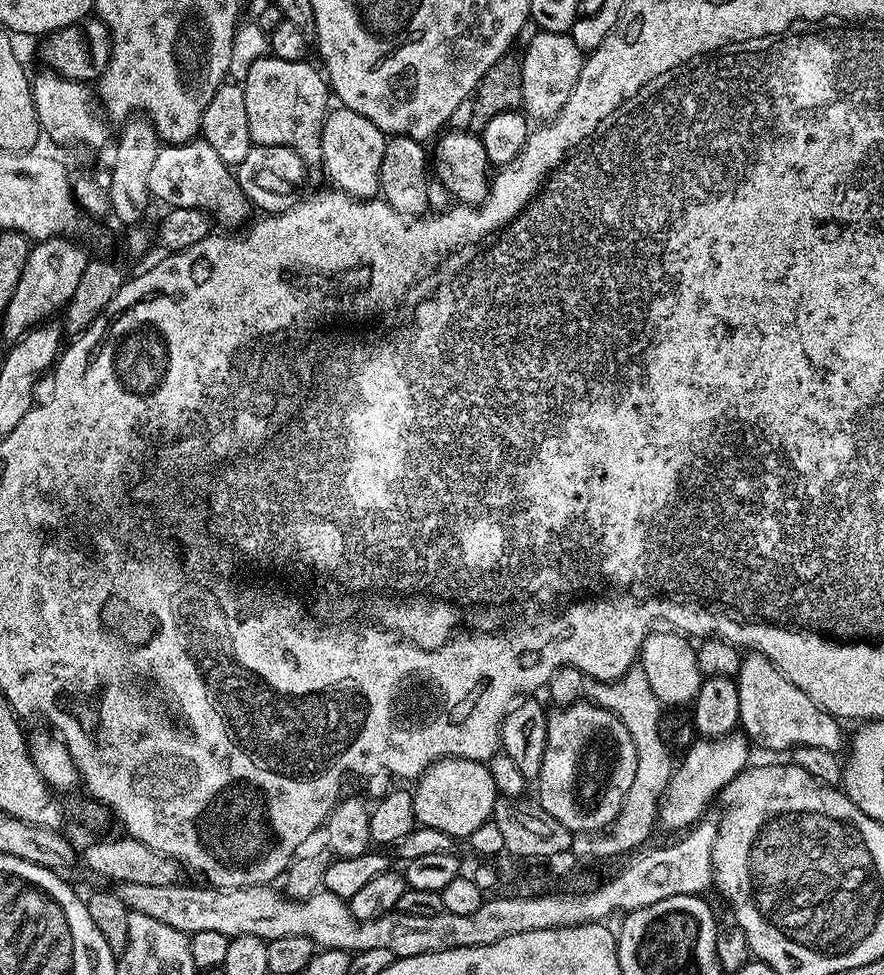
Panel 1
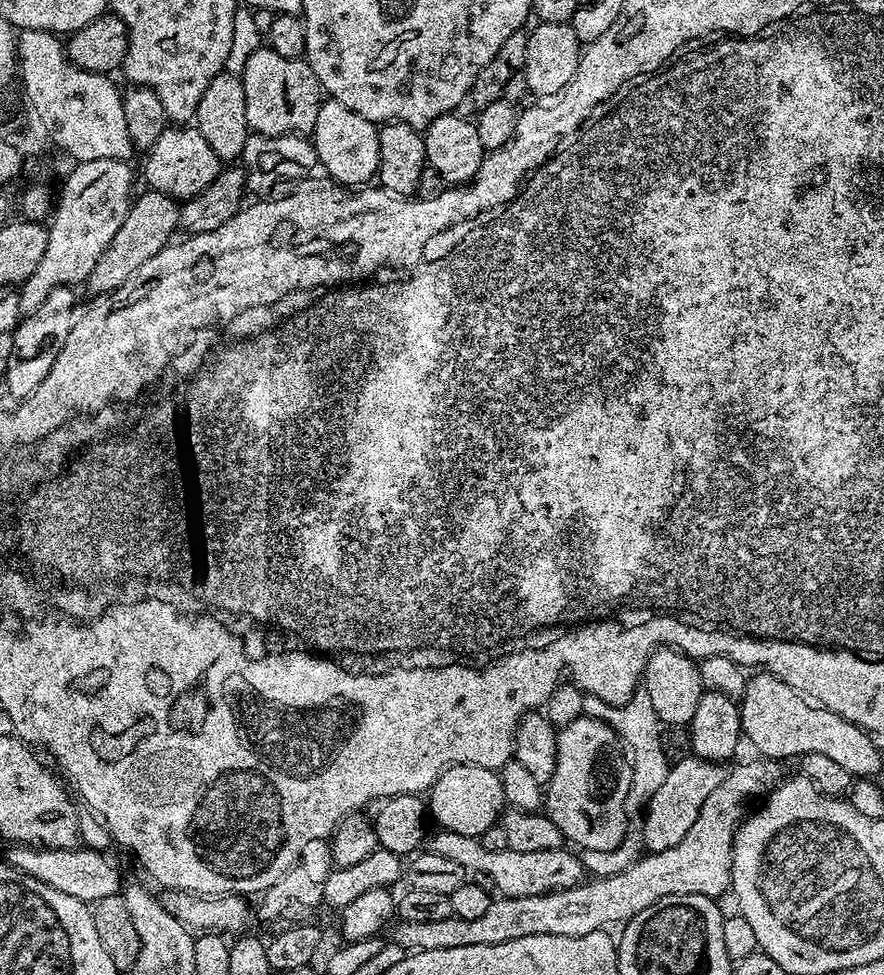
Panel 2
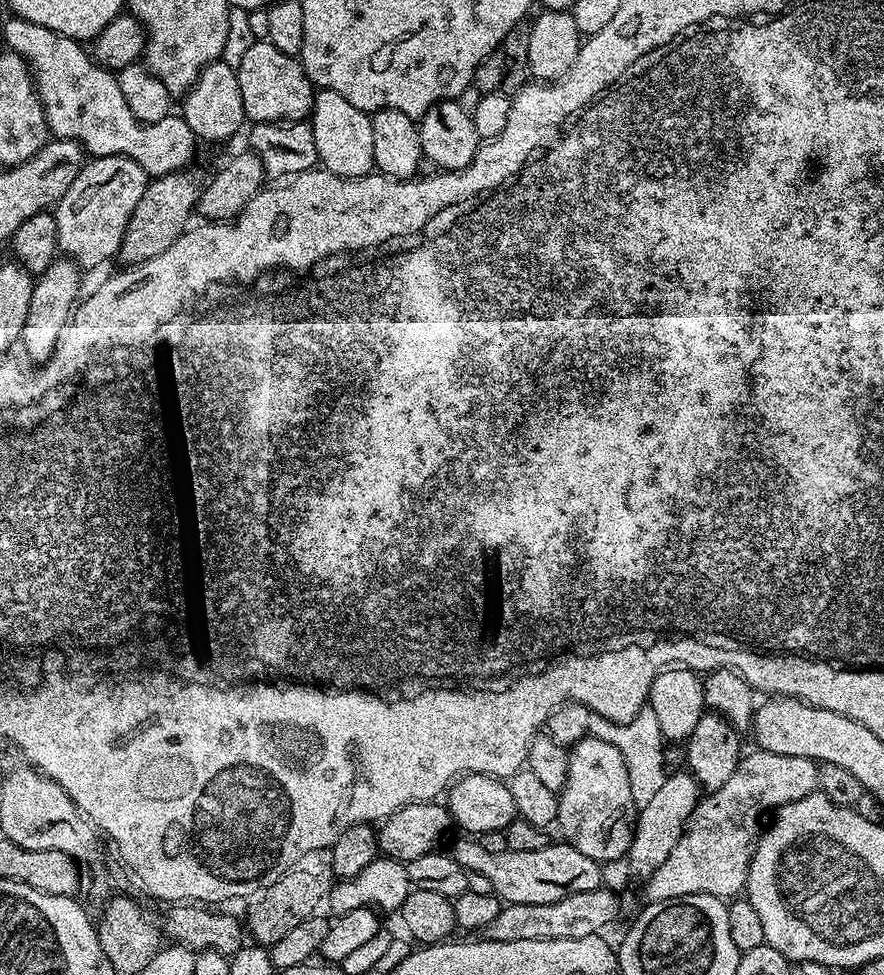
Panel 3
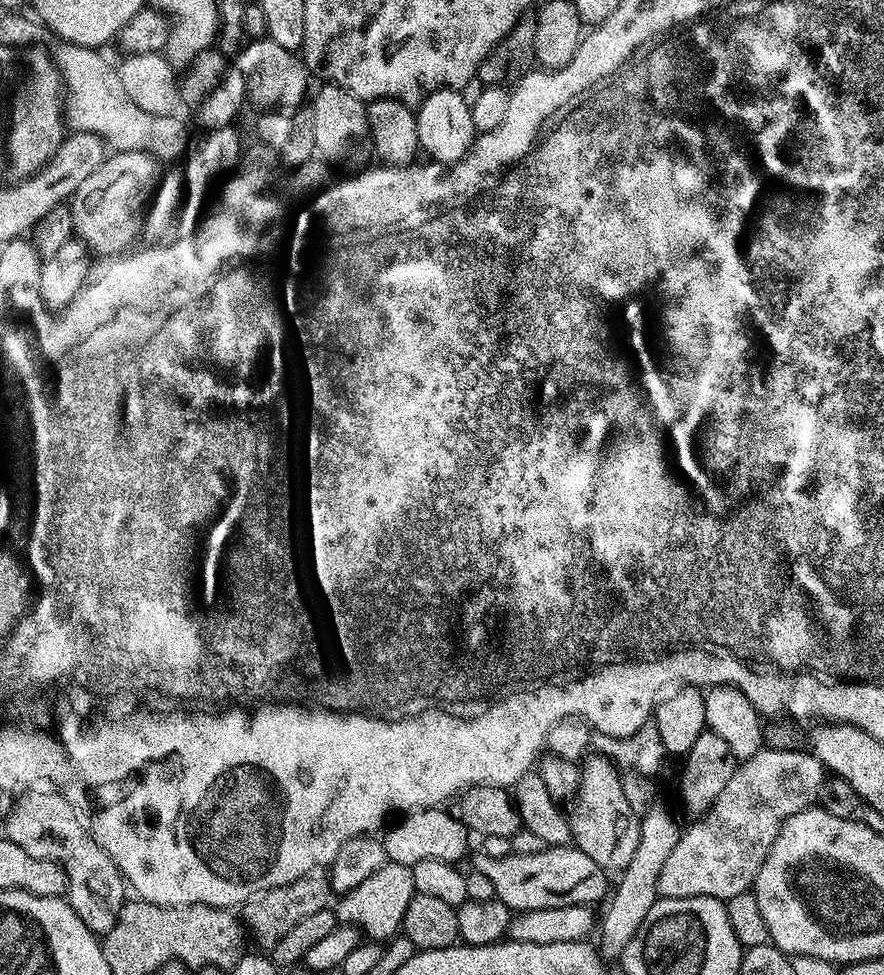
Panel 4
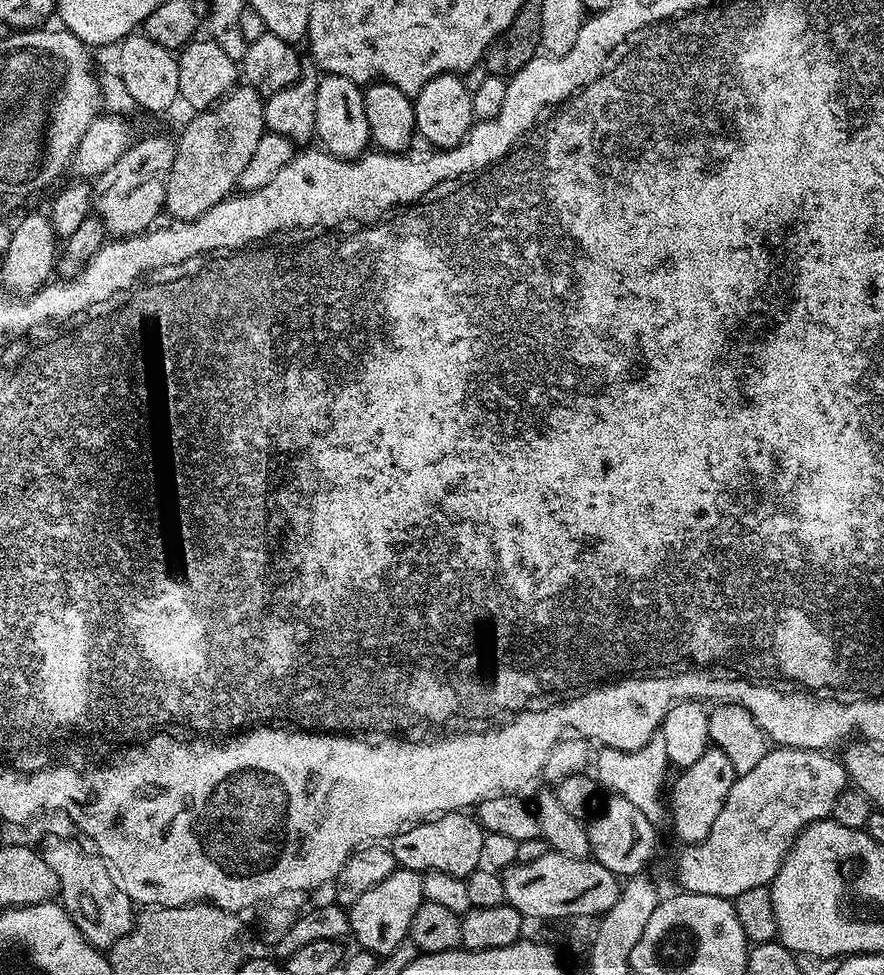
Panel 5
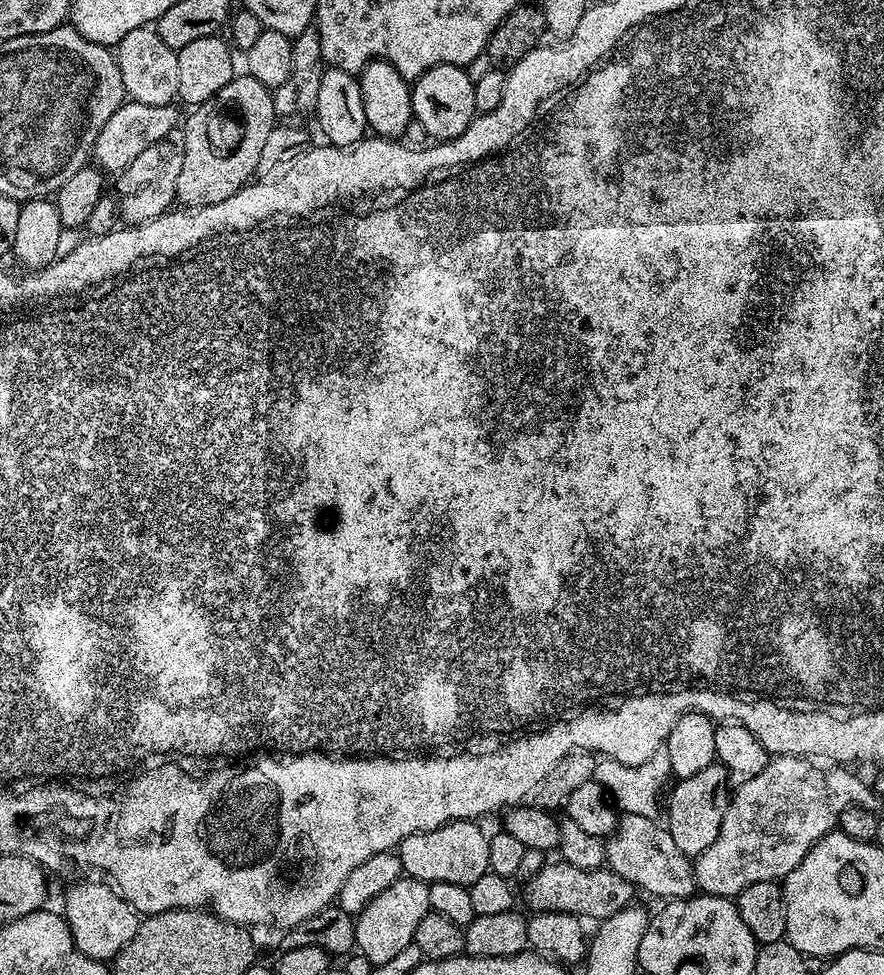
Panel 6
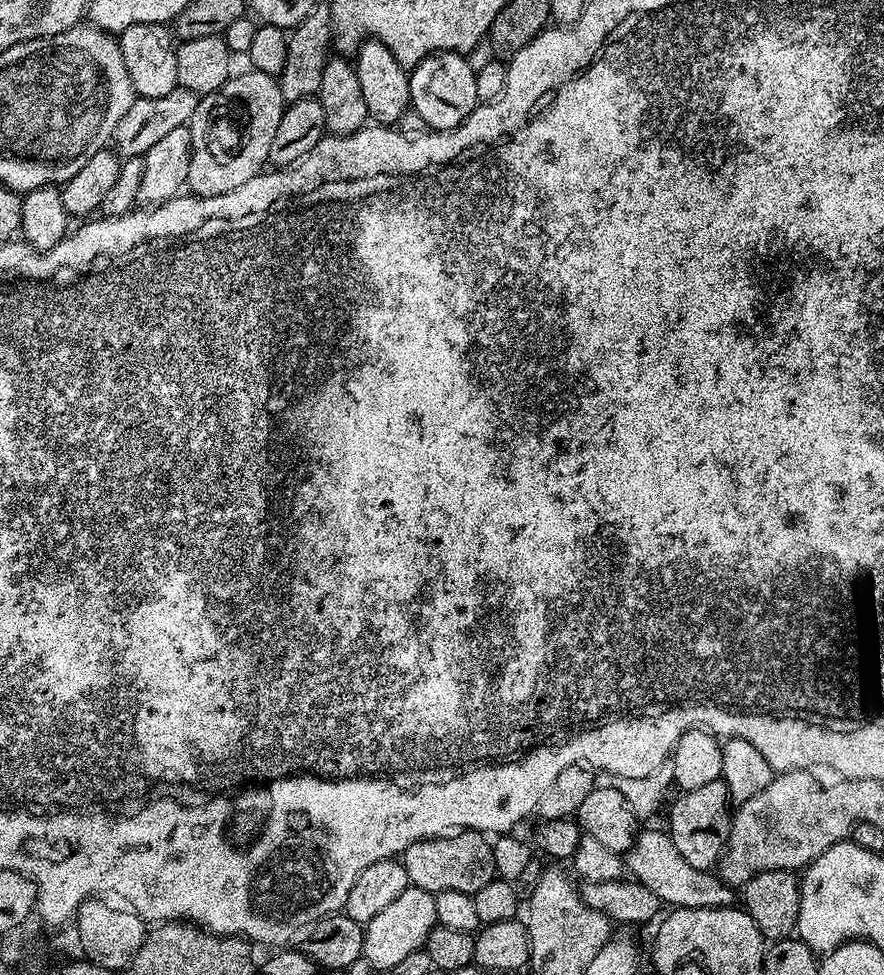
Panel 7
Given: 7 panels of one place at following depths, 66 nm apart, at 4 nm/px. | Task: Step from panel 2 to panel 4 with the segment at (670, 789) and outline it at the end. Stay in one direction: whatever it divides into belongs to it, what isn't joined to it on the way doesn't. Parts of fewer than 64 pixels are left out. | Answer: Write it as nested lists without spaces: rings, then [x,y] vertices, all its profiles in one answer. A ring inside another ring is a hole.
[[[649,807],[648,813],[640,816],[640,841],[638,850],[634,852],[634,858],[630,860],[626,867],[619,873],[620,881],[615,881],[614,891],[607,901],[608,909],[604,912],[604,917],[598,920],[598,936],[600,932],[600,944],[598,951],[605,958],[623,957],[626,946],[630,946],[630,938],[638,934],[638,926],[650,914],[650,906],[658,898],[660,891],[660,875],[666,866],[666,858],[670,858],[670,850],[678,846],[680,841],[681,825],[676,825],[676,820],[668,816],[664,808]]]

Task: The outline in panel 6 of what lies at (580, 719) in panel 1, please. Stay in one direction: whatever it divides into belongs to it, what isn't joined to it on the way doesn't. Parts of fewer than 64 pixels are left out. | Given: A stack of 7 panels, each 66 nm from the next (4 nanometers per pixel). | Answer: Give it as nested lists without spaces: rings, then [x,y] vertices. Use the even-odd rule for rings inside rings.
[[[623,813],[615,830],[606,840],[606,864],[612,871],[622,874],[626,882],[637,889],[661,896],[661,901],[686,900],[697,895],[696,870],[693,861],[670,838],[667,827],[656,820],[642,818],[642,814]]]

